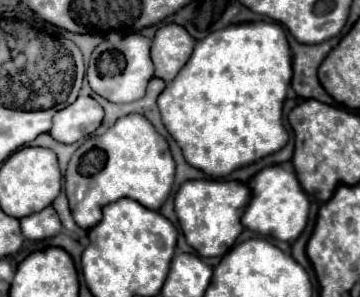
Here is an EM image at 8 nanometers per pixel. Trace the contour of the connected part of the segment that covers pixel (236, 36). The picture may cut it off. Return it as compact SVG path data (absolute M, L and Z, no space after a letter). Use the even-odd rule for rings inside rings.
M254 21L228 25L210 33L196 43L192 57L176 75L176 79L160 93L158 107L162 123L182 147L186 161L212 177L224 177L238 167L254 163L266 155L280 151L288 133L282 125L282 103L292 77L292 55L286 31L274 21Z

